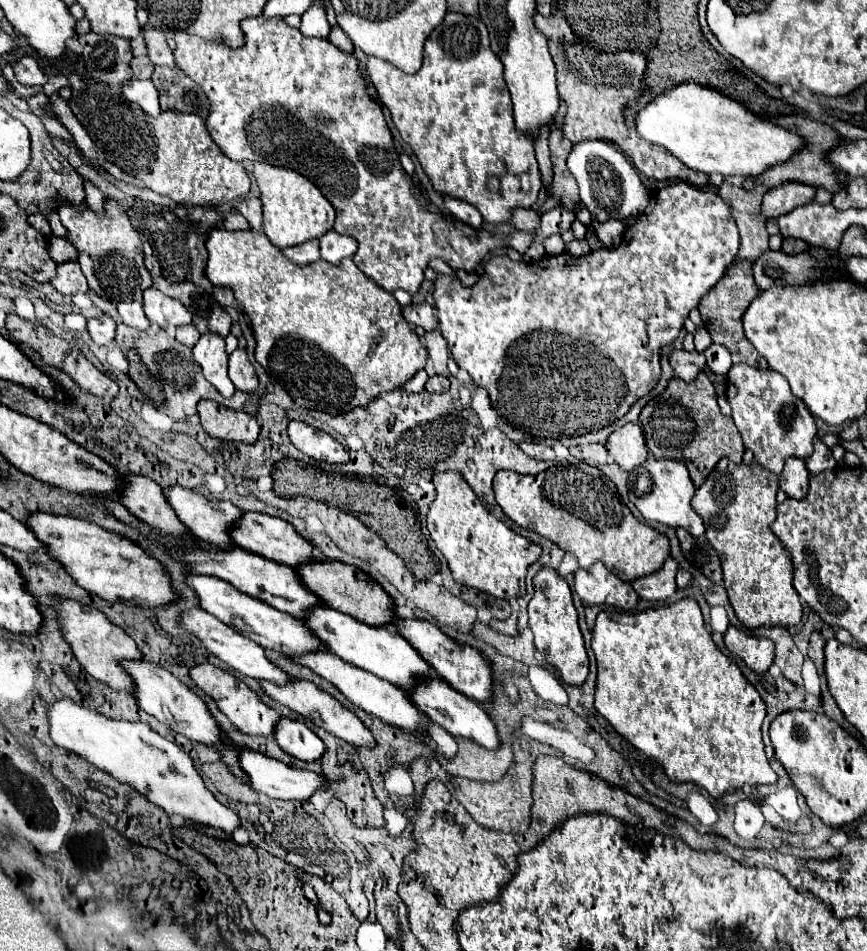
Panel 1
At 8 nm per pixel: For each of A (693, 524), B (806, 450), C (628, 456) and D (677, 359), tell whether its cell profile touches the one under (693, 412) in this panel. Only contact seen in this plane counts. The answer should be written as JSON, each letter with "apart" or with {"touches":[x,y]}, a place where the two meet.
{"A":{"touches":[680,462]},"B":{"touches":[739,432]},"C":{"touches":[644,439]},"D":{"touches":[687,380]}}

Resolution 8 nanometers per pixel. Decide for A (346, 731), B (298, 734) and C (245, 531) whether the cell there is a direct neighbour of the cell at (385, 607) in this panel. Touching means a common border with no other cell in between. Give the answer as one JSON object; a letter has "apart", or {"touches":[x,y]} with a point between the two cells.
{"A":"apart","B":"apart","C":{"touches":[305,562]}}

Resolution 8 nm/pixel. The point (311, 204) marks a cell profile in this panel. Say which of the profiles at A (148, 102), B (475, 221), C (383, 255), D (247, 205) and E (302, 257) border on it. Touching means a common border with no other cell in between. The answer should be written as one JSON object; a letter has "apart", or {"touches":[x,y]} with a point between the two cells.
{"A":"apart","B":"apart","C":{"touches":[307,179]},"D":{"touches":[262,213]},"E":{"touches":[299,243]}}

